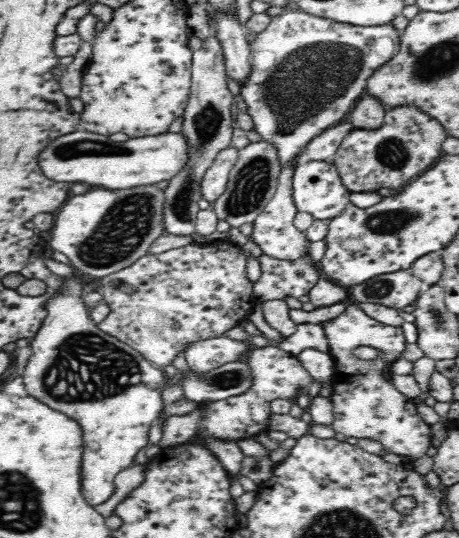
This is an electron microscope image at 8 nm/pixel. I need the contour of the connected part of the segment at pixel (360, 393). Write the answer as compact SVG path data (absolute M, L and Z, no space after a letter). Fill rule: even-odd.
M348 304L347 309L332 322L322 324L333 350L335 373L333 383L333 411L335 412L332 427L335 432L344 433L347 437L357 439L371 438L392 451L407 458L421 457L431 447L431 428L421 419L417 405L389 383L389 368L385 365L401 358L405 349L405 338L401 328L383 325L367 317L356 305ZM358 345L378 346L379 357L375 361L363 361L352 354Z

